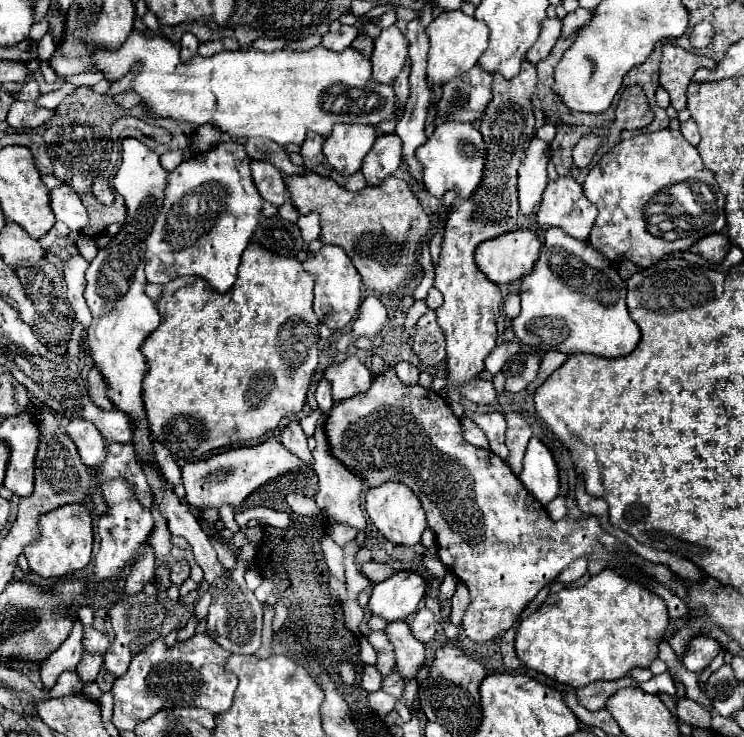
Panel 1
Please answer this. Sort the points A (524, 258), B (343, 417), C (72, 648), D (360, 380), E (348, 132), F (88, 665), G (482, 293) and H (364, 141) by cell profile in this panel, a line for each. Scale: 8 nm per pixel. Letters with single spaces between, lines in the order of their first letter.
A
B
C
D
E H
F
G

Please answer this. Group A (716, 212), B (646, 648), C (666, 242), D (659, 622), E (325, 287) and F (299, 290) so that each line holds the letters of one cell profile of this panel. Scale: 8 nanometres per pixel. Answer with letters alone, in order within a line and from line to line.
A C
B D
E
F

